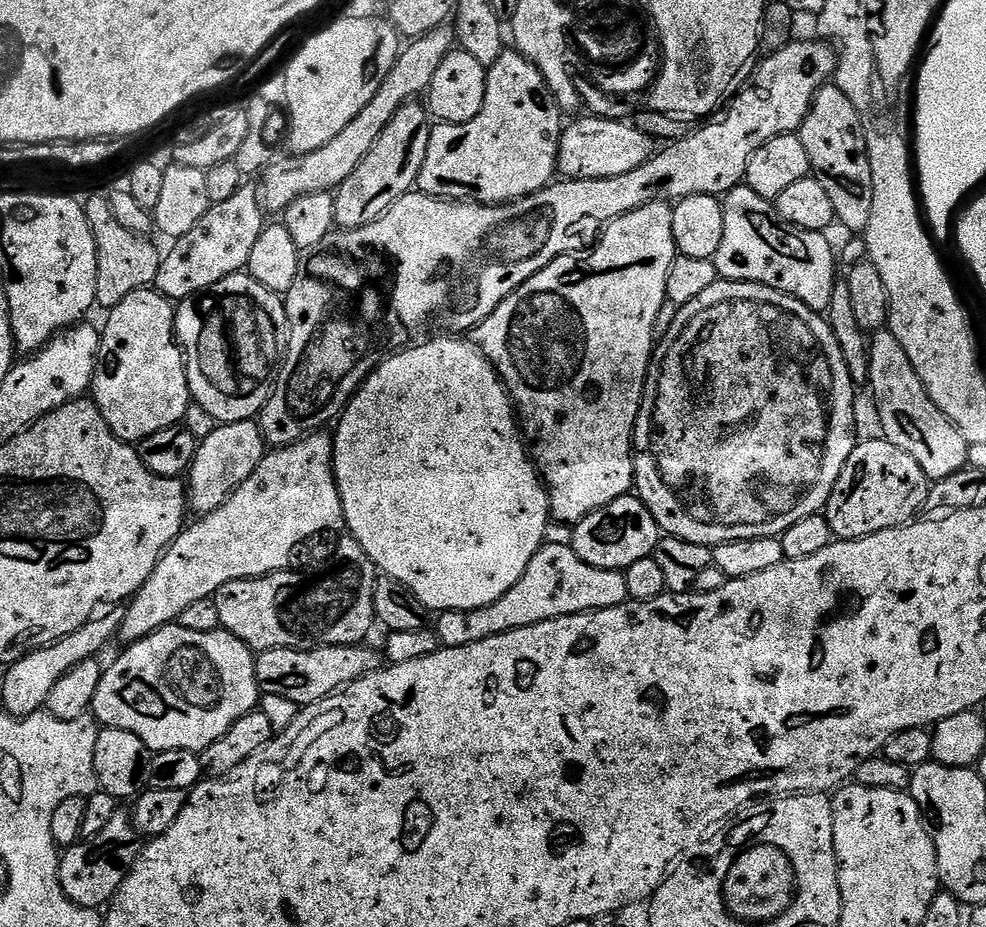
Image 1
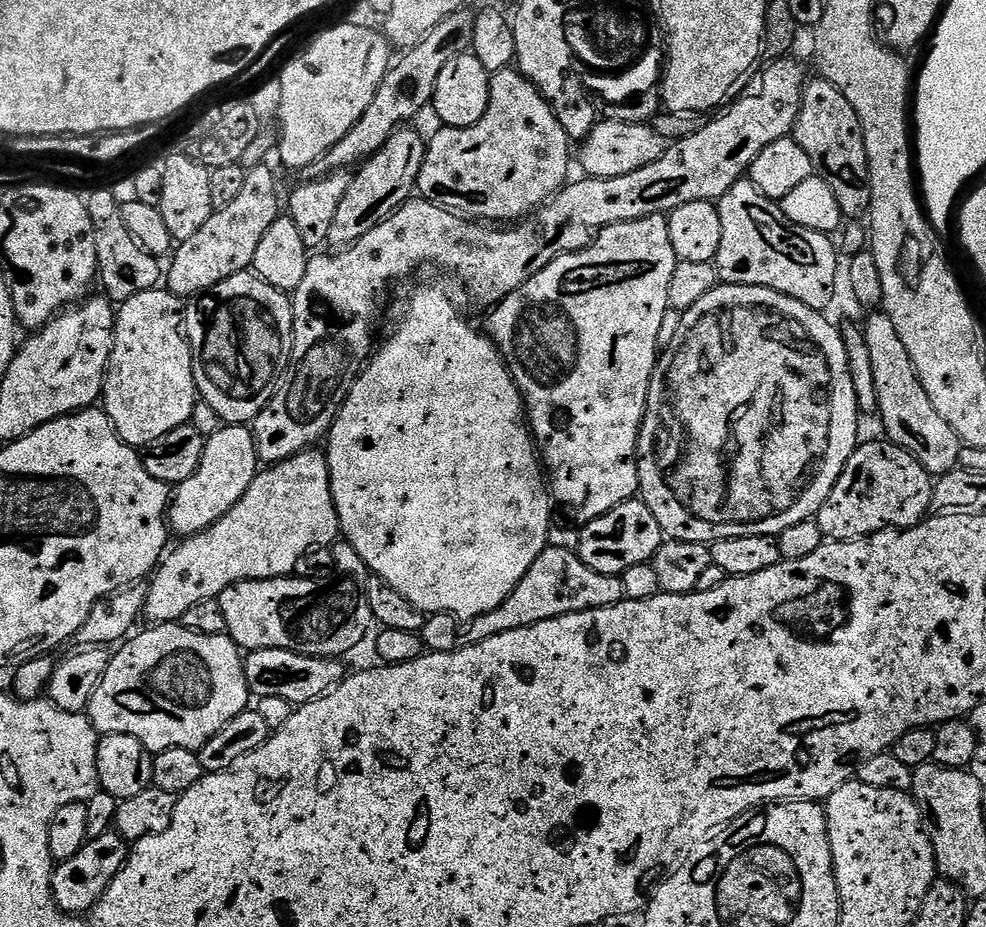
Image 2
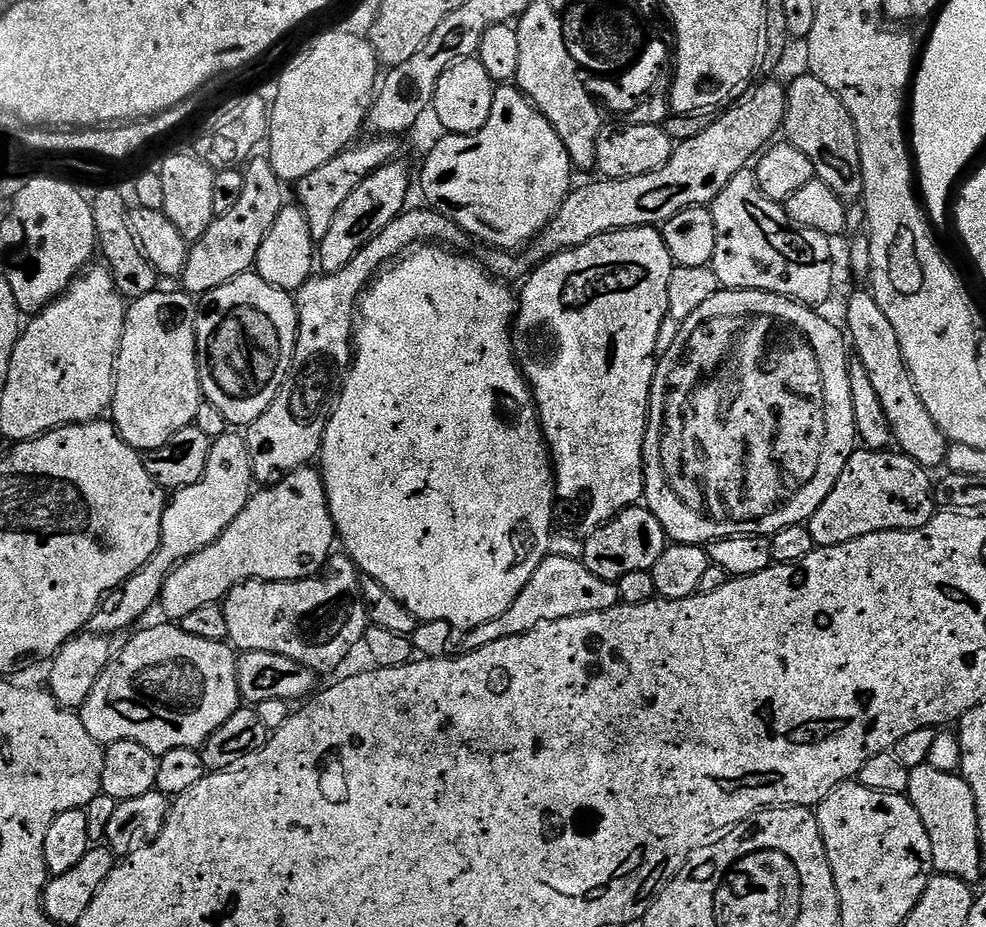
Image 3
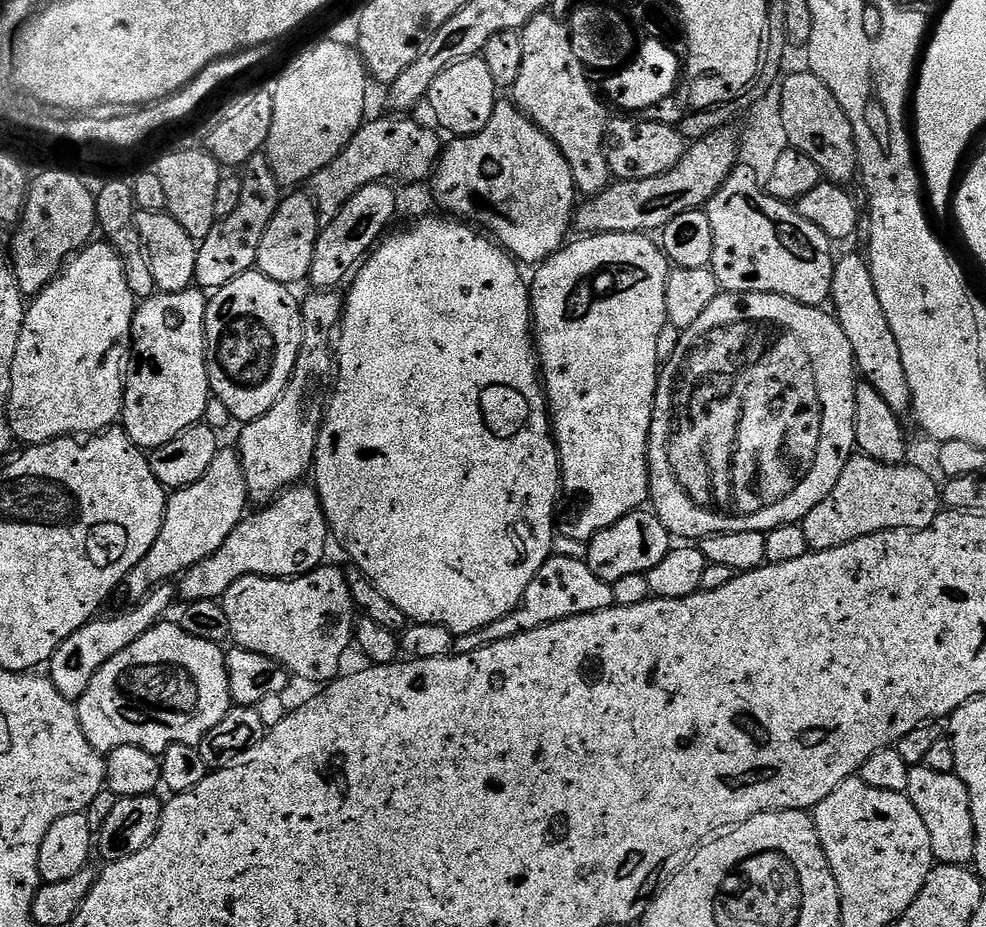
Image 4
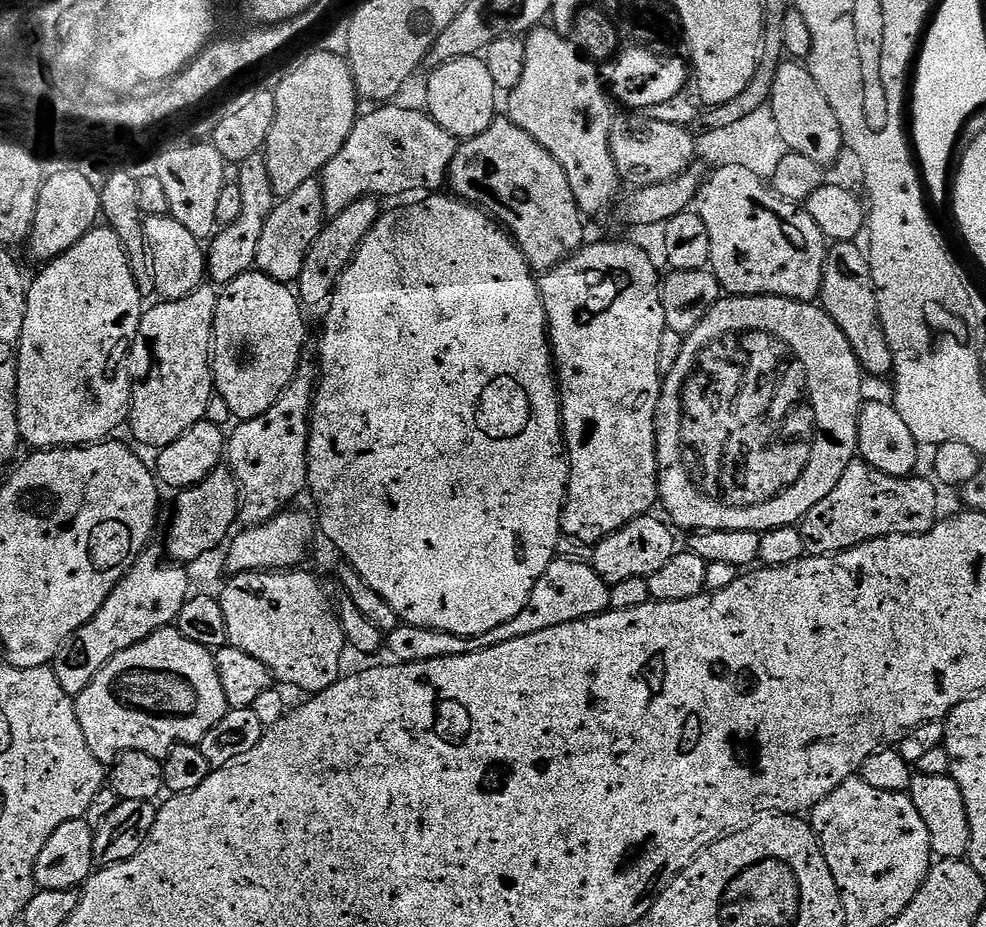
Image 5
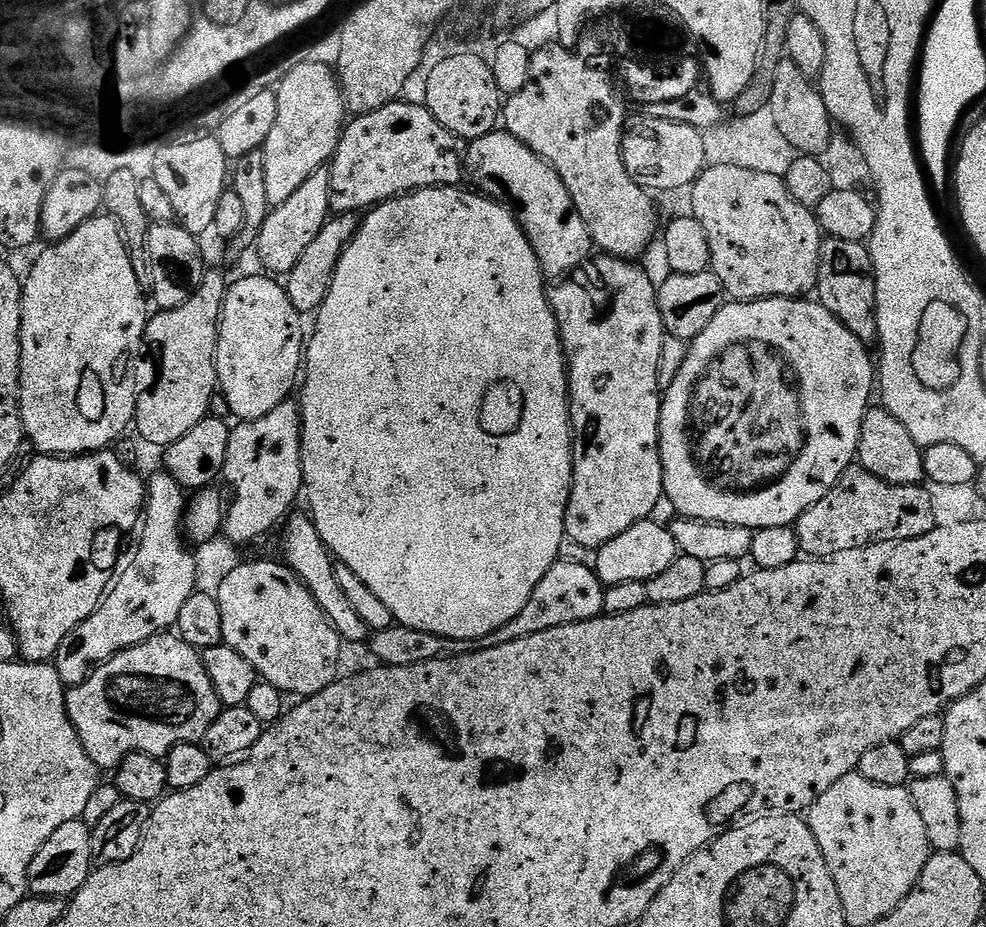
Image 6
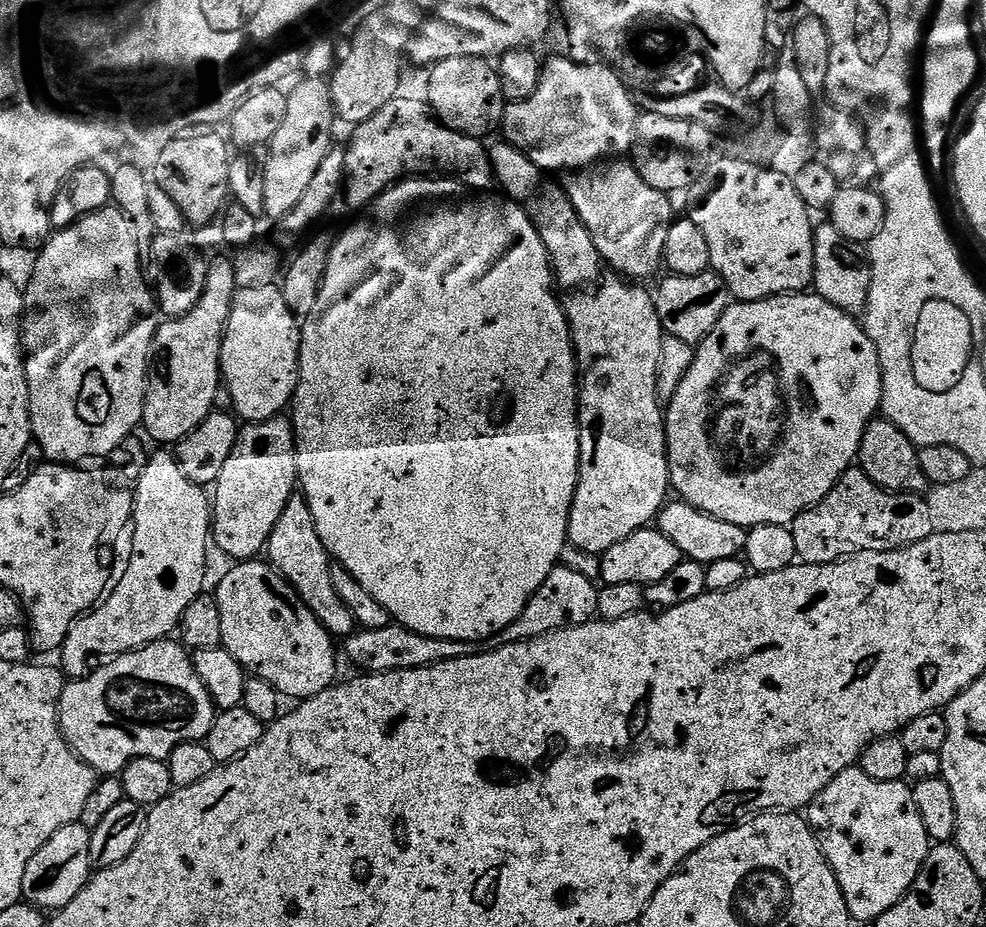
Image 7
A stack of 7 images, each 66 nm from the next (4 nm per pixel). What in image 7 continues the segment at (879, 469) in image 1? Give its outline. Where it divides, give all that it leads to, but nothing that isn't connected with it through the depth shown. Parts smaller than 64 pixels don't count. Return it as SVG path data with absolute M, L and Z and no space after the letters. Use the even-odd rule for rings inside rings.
M853 466L812 508L792 521L797 557L806 564L834 564L859 552L890 552L908 548L933 534L930 506L923 495L887 492L877 486L863 470Z

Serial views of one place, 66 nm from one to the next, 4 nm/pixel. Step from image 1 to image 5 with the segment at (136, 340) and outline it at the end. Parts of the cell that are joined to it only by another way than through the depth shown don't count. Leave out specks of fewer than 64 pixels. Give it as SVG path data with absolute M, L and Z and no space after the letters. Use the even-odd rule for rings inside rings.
M205 282L186 298L156 302L140 320L140 336L152 343L156 365L145 384L135 385L126 424L132 427L133 438L151 450L170 446L204 419L206 402L214 395L212 327L217 295L217 289Z

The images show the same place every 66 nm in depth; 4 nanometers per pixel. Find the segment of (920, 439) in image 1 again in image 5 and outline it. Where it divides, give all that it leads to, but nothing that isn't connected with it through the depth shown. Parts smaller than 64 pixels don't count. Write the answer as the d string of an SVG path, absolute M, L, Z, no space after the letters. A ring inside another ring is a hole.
M836 242L829 247L828 256L824 260L824 277L818 300L827 316L838 326L838 330L846 334L861 369L869 377L887 377L892 370L892 351L890 342L886 342L886 334L880 321L868 254L858 245L856 242Z

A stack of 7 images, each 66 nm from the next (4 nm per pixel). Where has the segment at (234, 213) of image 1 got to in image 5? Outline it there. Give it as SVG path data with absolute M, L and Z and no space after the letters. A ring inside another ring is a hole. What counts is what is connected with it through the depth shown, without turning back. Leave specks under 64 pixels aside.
M264 152L250 154L235 169L235 179L242 190L242 214L230 226L220 228L211 237L206 248L206 276L213 285L223 286L234 282L242 274L256 268L258 242L262 239L262 230L266 226L266 218L276 209L278 197L268 169L268 157ZM212 244L212 245L211 245Z

